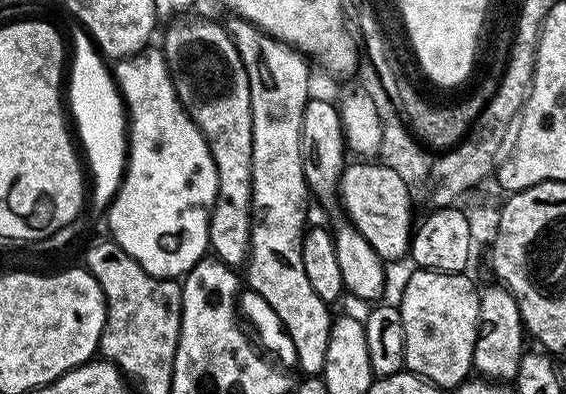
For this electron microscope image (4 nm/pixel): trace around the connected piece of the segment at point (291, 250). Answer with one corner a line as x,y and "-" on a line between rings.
236,16
230,19
227,29
243,60
243,68
247,68
251,88
253,227
243,278
248,289
258,293
279,316
295,344
296,365
301,368
300,373
317,376
325,369
327,340
331,336
333,318
329,314
330,307
315,296
315,288
311,288
307,281
301,255
311,195
303,172
299,132
303,124
303,108
311,97
310,63
301,51
272,38
255,23

